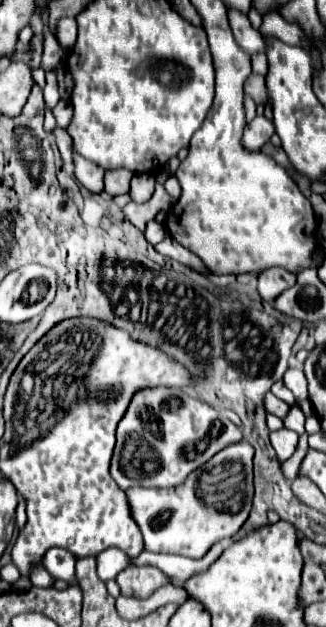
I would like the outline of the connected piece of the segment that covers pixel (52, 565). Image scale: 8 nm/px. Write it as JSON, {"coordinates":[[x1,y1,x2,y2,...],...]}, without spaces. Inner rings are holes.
{"coordinates":[[53,547,43,555,43,565,45,569,53,575,59,577,63,581,69,581,71,585,75,585,75,557,61,547]]}

